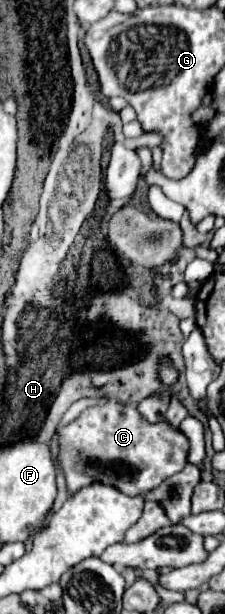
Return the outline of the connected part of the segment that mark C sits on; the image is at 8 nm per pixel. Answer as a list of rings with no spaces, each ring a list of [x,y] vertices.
[[[104,403],[88,407],[68,427],[60,429],[60,467],[66,477],[68,493],[102,481],[114,485],[126,495],[144,495],[160,481],[176,475],[186,465],[188,439],[182,431],[172,429],[166,421],[146,421],[134,405]]]

